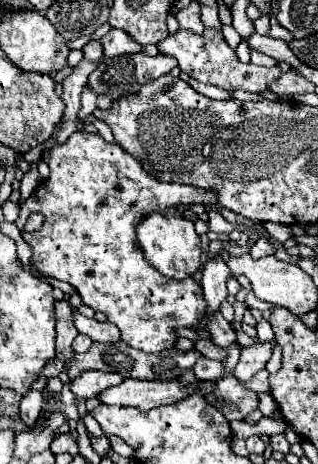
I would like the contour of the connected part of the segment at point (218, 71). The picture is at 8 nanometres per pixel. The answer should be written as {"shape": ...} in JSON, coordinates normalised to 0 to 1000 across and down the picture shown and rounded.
{"shape":[[[648,63],[635,75],[616,75],[597,67],[560,67],[547,75],[528,75],[516,88],[503,88],[497,101],[509,114],[541,119],[560,131],[566,153],[597,162],[604,170],[648,179],[648,183],[679,183],[711,196],[761,192],[761,196],[818,200],[818,196],[843,192],[849,175],[868,175],[887,162],[881,144],[818,144],[818,140],[792,140],[792,136],[780,136],[780,140],[755,136],[742,114],[711,97],[698,71],[667,67],[667,63]]]}

